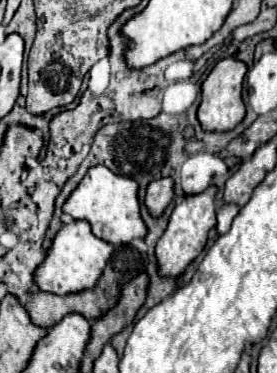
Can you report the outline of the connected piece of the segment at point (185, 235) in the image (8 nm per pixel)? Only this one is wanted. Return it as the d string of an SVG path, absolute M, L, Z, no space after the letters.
M211 184L207 190L203 190L199 194L189 194L181 202L175 204L175 208L169 216L169 224L155 248L161 276L183 274L185 268L189 266L189 262L203 252L205 242L207 242L207 232L215 226L215 194L217 194L217 186Z

